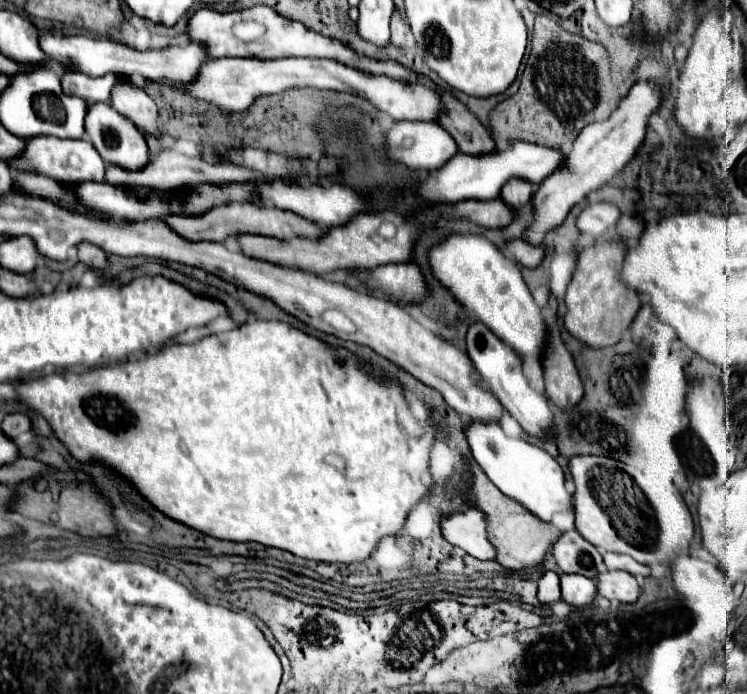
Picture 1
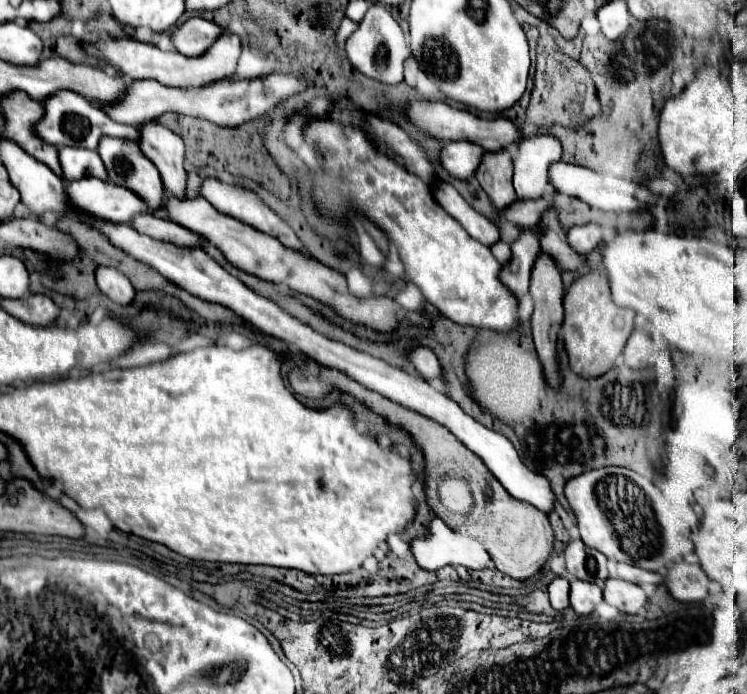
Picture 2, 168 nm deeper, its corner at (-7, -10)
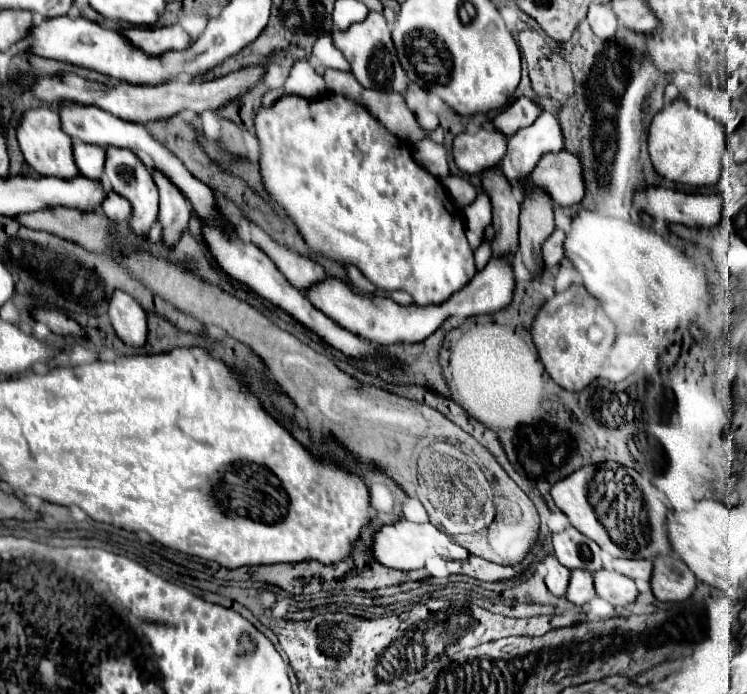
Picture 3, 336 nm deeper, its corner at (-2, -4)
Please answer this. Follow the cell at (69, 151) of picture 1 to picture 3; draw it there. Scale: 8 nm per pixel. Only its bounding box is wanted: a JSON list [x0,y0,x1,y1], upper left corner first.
[74,142,106,180]

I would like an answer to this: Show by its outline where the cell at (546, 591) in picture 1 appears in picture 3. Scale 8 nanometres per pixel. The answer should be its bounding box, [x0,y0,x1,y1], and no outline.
[544,554,570,596]

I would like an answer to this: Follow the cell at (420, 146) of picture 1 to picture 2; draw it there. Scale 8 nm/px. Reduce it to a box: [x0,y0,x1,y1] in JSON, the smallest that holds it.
[439,142,483,180]

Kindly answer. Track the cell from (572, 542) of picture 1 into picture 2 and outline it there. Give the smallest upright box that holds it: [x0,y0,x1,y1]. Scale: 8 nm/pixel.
[565,540,607,588]

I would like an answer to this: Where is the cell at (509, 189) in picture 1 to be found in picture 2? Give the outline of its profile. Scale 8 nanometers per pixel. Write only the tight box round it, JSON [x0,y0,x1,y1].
[513,136,561,200]

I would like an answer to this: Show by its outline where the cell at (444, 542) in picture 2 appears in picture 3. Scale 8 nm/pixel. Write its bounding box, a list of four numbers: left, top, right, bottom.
[370,520,468,570]

